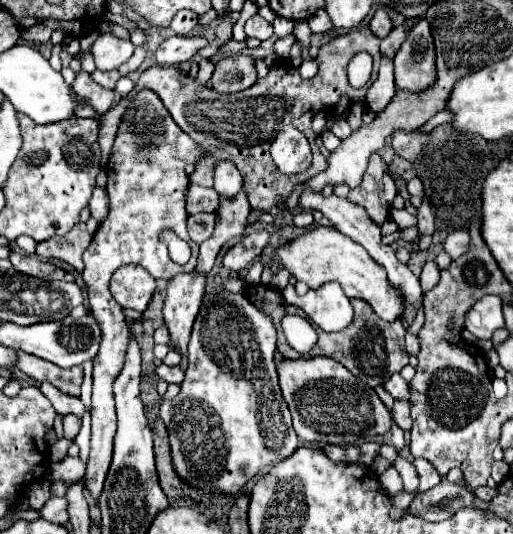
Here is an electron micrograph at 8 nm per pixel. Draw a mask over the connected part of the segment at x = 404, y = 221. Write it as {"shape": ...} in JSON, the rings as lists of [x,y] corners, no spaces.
{"shape":[[[391,210],[391,217],[397,224],[399,229],[409,228],[418,224],[417,217],[411,215],[407,210]]]}

